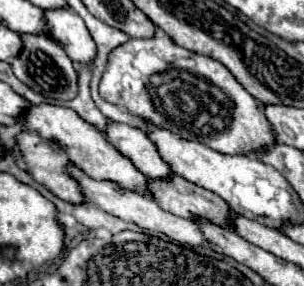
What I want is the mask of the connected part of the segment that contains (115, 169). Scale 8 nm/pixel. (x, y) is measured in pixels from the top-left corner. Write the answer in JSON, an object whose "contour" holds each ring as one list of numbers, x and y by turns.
{"contour":[[39,103,39,105,29,105,27,111,23,113,23,119,29,131,35,131,43,139,57,143,67,153,67,157,77,167,83,167,83,171,87,171,87,175,91,175,93,179,107,179,131,191,143,191,143,187,139,187,139,179,143,179,143,173,135,171,135,167,131,167,131,163,127,163,127,159,123,159,123,155,119,155,119,151,115,151,115,147,111,147,111,143,107,143,103,135,99,135,99,129,79,119,79,115,75,115,73,109]]}

